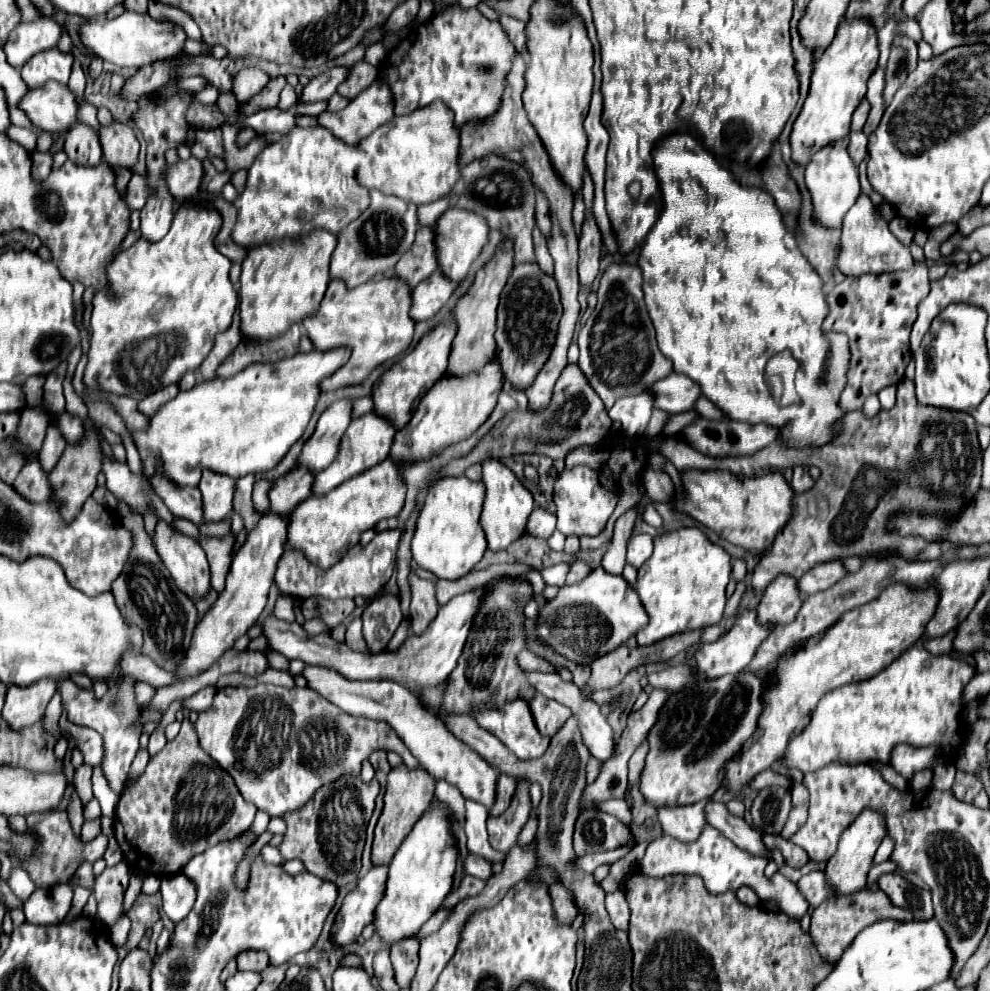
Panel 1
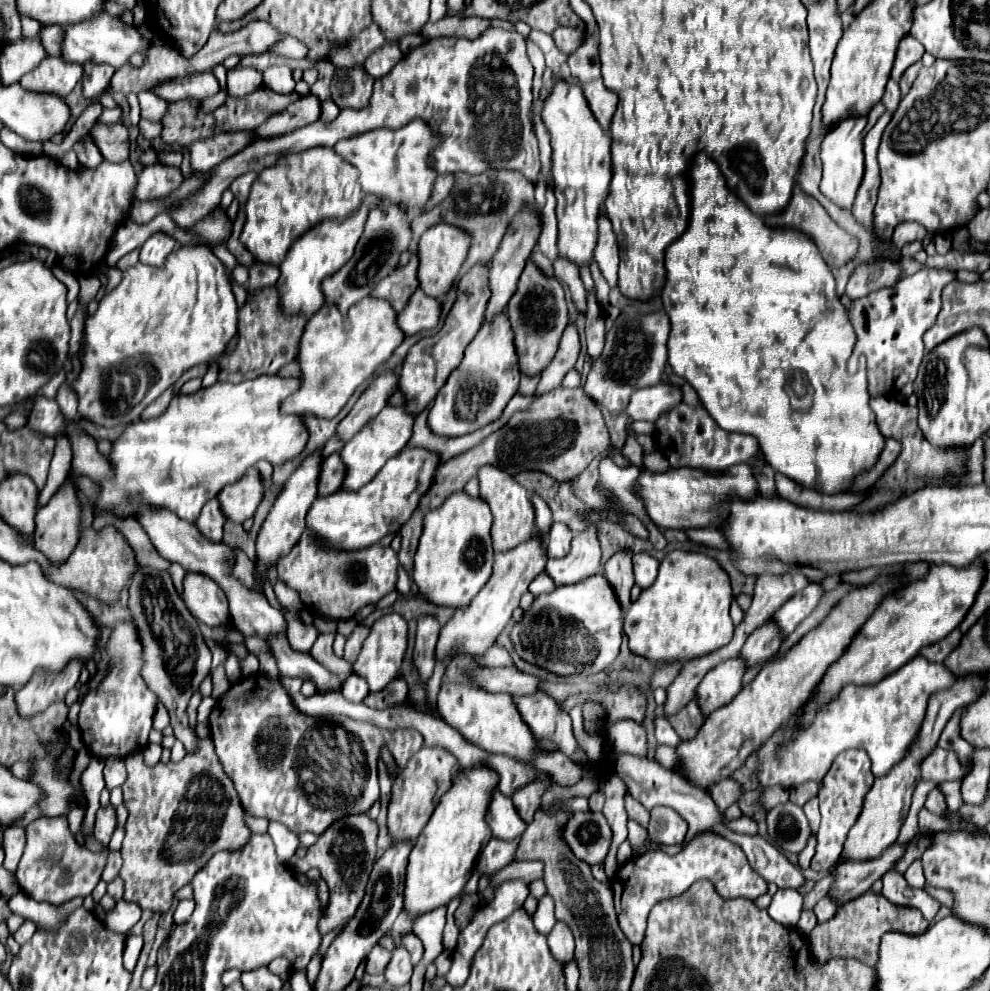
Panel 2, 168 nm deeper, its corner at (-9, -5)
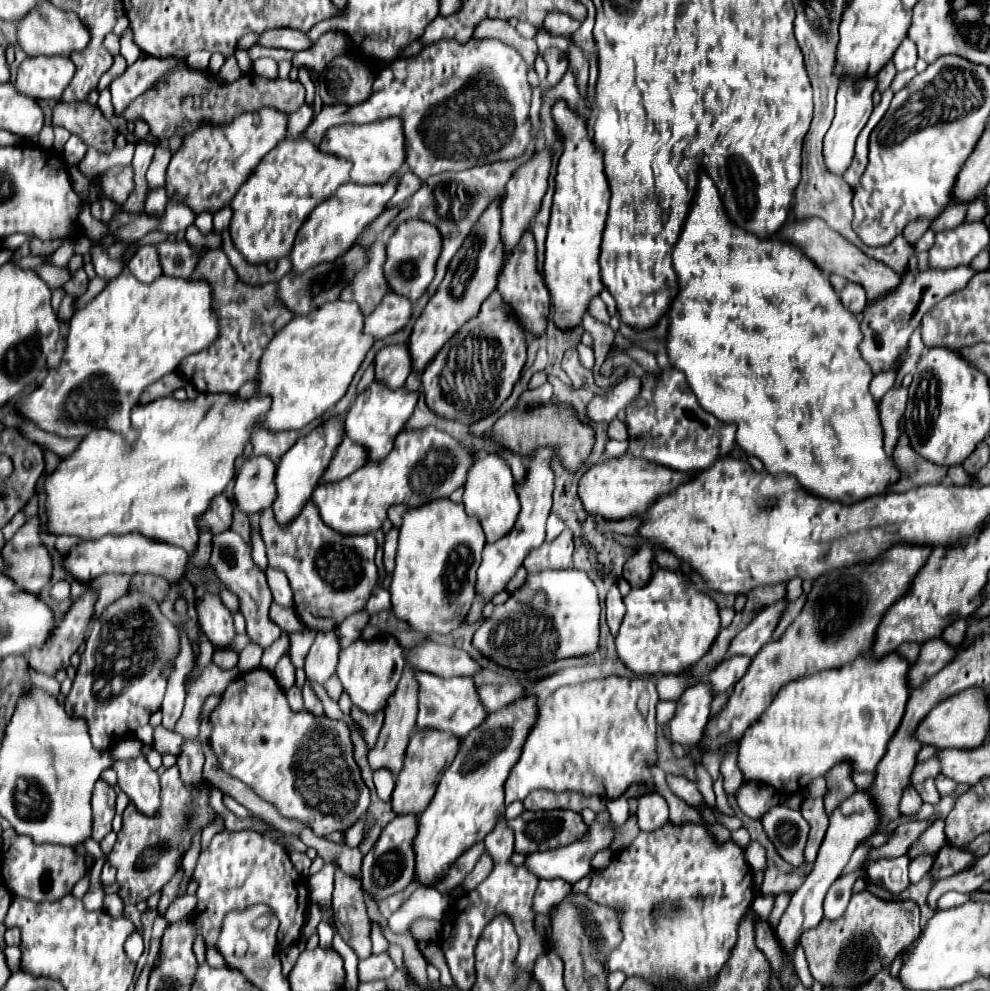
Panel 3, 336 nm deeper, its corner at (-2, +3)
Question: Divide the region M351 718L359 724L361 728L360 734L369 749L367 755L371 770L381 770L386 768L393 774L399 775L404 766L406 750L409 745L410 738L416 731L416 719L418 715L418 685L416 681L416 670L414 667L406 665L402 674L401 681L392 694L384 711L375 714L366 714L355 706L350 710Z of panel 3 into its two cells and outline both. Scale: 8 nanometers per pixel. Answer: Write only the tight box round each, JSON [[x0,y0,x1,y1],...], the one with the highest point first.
[[367,665,418,775],[350,706,384,749]]

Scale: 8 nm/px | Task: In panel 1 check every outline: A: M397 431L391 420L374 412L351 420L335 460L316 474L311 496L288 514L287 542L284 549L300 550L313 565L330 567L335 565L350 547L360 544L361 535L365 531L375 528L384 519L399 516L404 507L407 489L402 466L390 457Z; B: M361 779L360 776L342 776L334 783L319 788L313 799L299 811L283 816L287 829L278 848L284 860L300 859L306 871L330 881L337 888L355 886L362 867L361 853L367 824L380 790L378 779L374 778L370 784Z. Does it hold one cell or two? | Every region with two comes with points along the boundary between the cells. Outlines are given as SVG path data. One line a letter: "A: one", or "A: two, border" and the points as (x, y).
A: two, border (389, 456), (362, 473), (345, 480), (328, 492), (312, 494)
B: one

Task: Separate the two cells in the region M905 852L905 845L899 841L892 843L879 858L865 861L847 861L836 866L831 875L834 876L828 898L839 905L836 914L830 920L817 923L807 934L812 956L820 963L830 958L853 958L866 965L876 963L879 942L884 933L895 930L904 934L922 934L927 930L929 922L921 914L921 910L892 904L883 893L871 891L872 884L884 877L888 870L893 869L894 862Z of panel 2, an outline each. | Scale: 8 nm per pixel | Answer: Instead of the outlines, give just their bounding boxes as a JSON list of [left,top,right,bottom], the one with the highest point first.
[[827,841,905,905],[807,891,929,965]]

